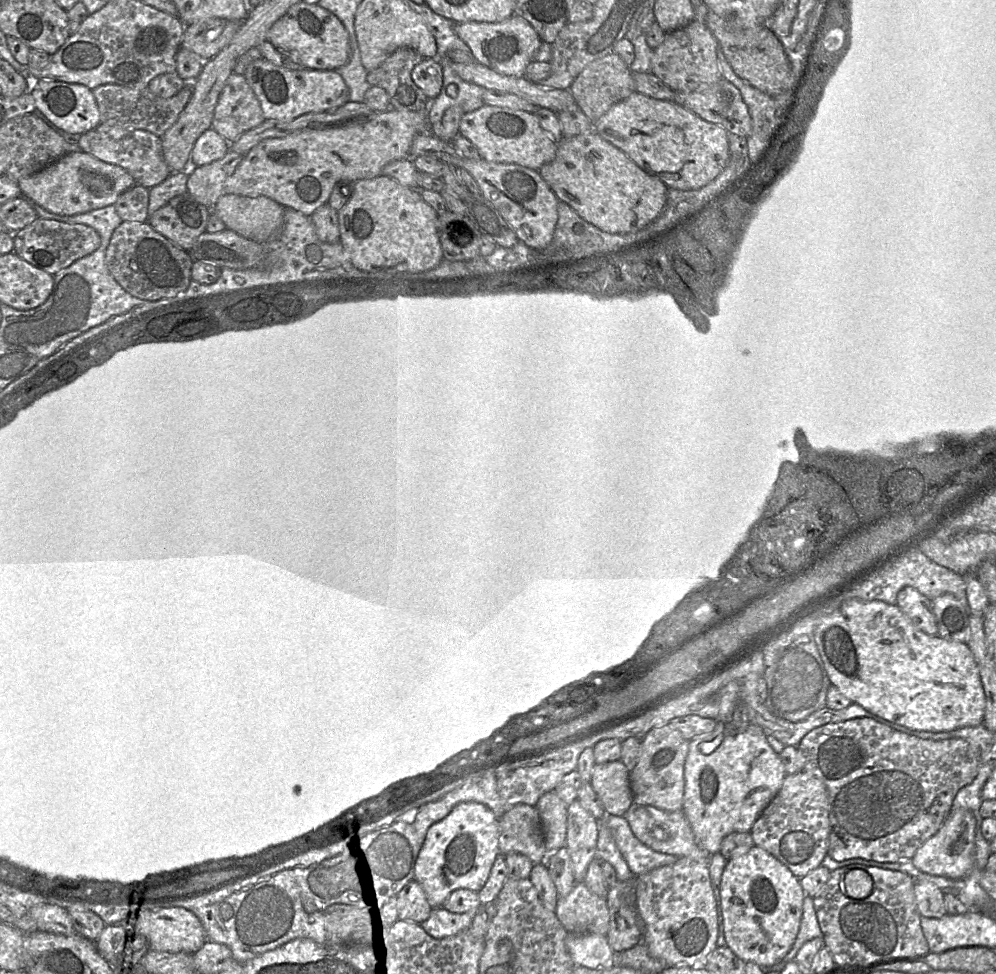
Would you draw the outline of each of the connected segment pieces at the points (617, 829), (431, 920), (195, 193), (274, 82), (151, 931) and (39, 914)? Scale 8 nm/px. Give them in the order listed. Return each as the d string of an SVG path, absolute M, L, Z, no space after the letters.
M606 814L604 823L610 829L617 848L634 876L675 863L675 855L656 852L644 845L632 832L625 817Z
M442 908L432 909L429 917L420 923L427 934L442 939L455 935L472 925L476 910L466 913L452 913Z
M232 150L208 165L197 166L187 181L188 193L200 204L213 207L224 195L224 184L243 160L244 155Z
M264 57L250 63L244 76L256 95L265 119L289 121L307 113L336 109L349 102L349 89L336 70L314 70L301 66L278 66Z
M163 908L138 914L140 934L157 952L194 954L207 937L199 918L184 908Z
M40 904L32 907L28 915L35 921L39 931L64 936L76 934L71 918L65 909L55 905Z

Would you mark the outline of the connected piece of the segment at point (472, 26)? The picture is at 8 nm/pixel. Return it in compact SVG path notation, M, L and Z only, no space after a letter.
M515 14L498 23L471 21L454 25L456 34L469 46L477 62L507 76L523 77L542 43L535 29Z

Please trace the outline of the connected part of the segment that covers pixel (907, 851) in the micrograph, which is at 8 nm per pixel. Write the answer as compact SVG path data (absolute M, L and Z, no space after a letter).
M857 717L841 722L828 723L807 733L797 746L804 758L803 771L821 779L827 787L829 795L830 835L827 855L836 861L852 858L863 858L876 862L895 863L902 859L912 859L916 851L934 834L938 832L952 809L958 791L969 785L977 776L979 769L979 753L968 741L961 738L945 740L923 739L918 736L898 731L871 718Z

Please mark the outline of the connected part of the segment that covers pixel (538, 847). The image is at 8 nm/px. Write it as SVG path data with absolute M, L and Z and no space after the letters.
M514 805L498 821L500 854L523 854L534 865L546 862L545 837L536 806Z

